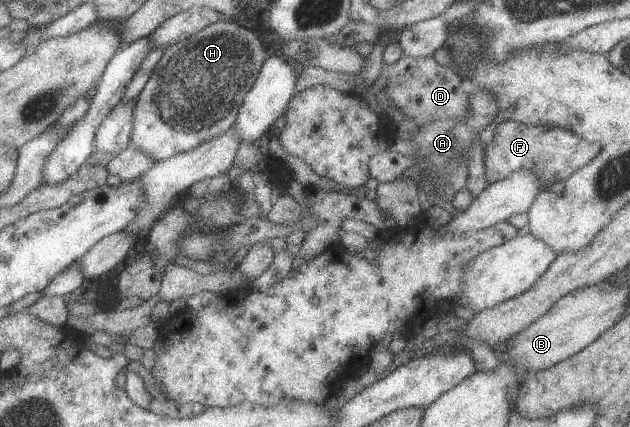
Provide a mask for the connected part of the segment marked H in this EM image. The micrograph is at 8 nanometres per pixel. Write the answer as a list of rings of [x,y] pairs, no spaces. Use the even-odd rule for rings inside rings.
[[[226,19],[225,22],[221,20],[211,24],[199,34],[193,35],[193,38],[183,40],[181,44],[167,47],[153,76],[138,96],[131,146],[155,156],[155,160],[163,161],[227,133],[237,122],[245,99],[260,79],[270,52],[260,31],[245,28],[237,22],[226,22]]]

